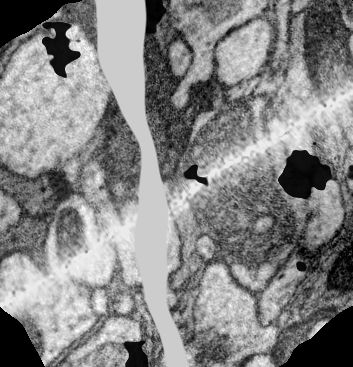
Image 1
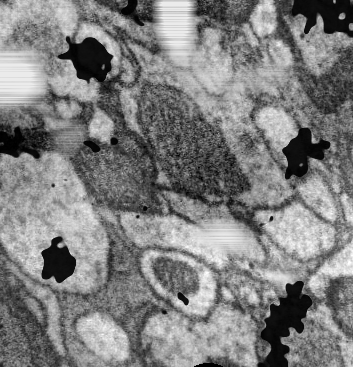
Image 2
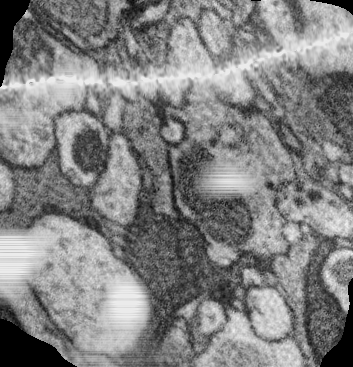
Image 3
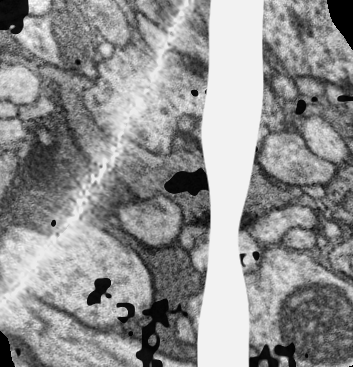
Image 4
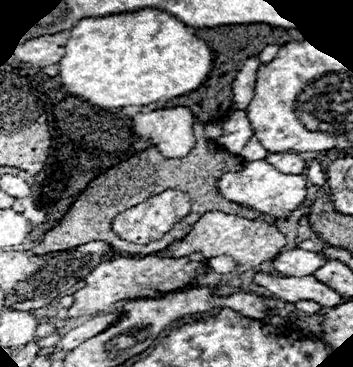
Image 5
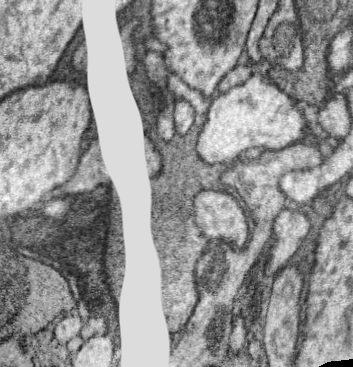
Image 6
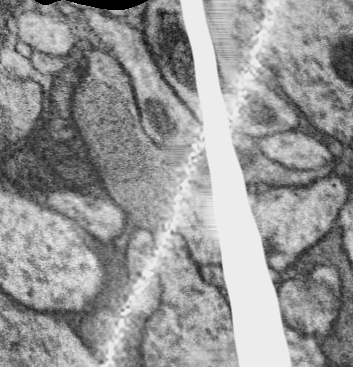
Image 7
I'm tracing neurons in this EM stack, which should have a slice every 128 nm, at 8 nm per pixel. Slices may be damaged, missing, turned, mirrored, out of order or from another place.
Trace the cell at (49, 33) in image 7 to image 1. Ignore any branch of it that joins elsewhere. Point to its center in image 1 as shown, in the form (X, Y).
(240, 56)

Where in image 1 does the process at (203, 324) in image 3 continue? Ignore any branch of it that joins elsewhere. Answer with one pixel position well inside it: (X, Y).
(178, 57)

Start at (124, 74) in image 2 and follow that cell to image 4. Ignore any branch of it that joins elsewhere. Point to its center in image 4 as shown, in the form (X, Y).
(45, 108)

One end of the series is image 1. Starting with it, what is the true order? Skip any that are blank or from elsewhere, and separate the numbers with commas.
1, 2, 3, 4, 5, 6, 7

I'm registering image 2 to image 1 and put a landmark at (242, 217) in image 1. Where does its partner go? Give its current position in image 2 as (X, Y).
(234, 173)

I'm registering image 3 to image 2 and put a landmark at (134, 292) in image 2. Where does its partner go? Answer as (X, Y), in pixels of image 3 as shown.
(51, 184)

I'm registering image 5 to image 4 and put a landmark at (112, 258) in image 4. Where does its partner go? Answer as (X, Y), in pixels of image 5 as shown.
(153, 83)

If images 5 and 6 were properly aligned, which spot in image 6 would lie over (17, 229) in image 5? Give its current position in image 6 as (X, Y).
(105, 341)

